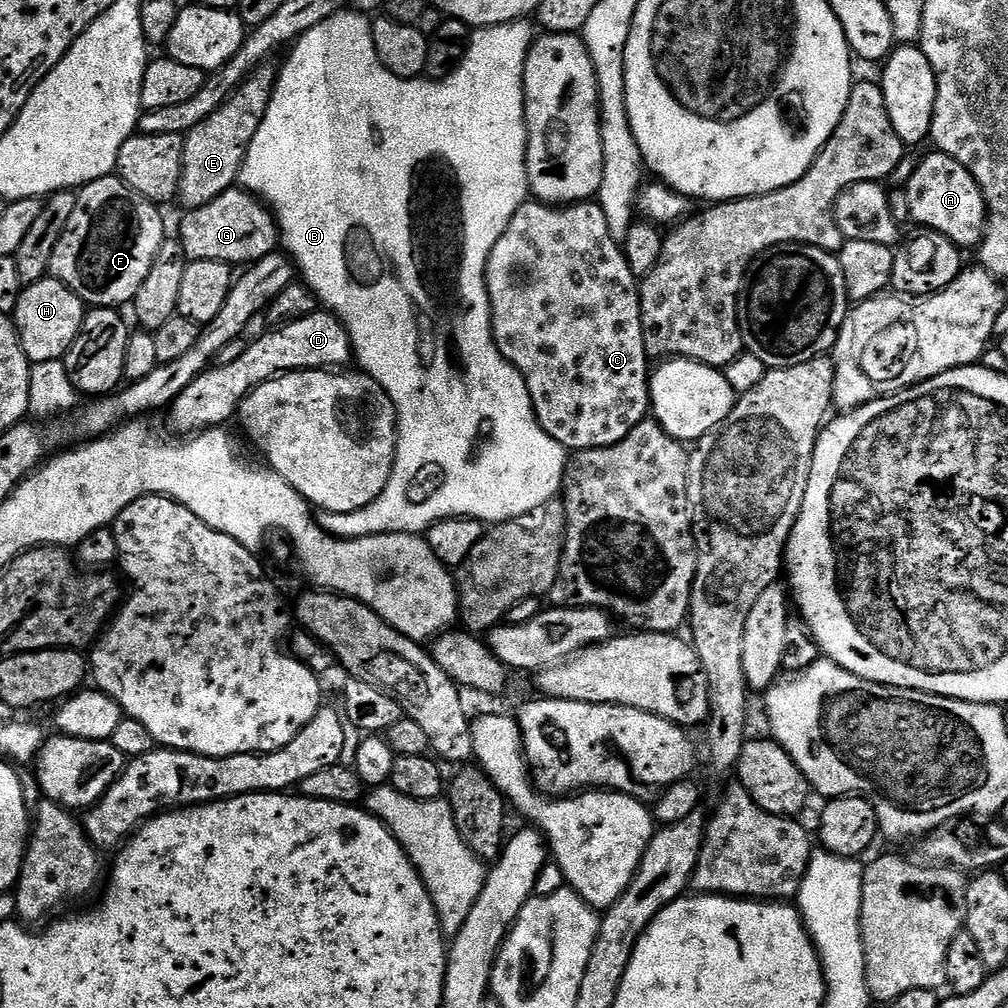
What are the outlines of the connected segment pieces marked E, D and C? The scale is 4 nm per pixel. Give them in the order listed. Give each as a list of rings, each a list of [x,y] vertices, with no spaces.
[[[261,66],[251,72],[221,108],[210,114],[206,122],[198,122],[198,126],[194,126],[194,130],[184,136],[184,161],[178,200],[185,204],[185,209],[206,206],[206,202],[218,198],[218,194],[239,181],[240,167],[244,165],[250,142],[254,142],[254,134],[258,134],[258,126],[262,126],[262,118],[266,118],[266,110],[276,85],[277,69],[268,67],[272,66]]]
[[[317,310],[306,318],[273,327],[249,343],[246,354],[230,366],[209,367],[167,409],[166,415],[180,434],[199,434],[210,428],[220,428],[240,411],[240,403],[258,385],[285,372],[319,372],[344,370],[354,360],[350,334],[346,326],[332,312]]]
[[[526,202],[514,214],[514,218],[510,218],[510,226],[506,226],[502,238],[498,238],[498,242],[494,246],[494,250],[488,259],[484,281],[488,287],[490,310],[492,311],[492,337],[496,339],[496,345],[498,346],[500,353],[503,354],[522,374],[522,378],[530,390],[530,398],[532,399],[532,405],[536,411],[538,422],[542,426],[542,430],[546,430],[546,434],[550,434],[550,438],[554,438],[554,442],[561,444],[565,450],[583,450],[586,448],[605,448],[606,446],[614,446],[618,442],[622,442],[622,438],[626,438],[626,434],[630,434],[630,430],[634,430],[634,426],[638,426],[644,419],[646,419],[650,412],[650,393],[648,390],[648,382],[650,379],[650,367],[648,368],[648,363],[650,363],[650,357],[646,350],[646,346],[644,345],[644,327],[642,326],[642,314],[640,313],[640,286],[638,277],[632,273],[630,266],[626,262],[623,247],[616,244],[614,238],[610,238],[610,229],[606,227],[606,214],[599,203],[581,202],[579,204],[569,204],[567,206],[553,206],[543,202]]]

